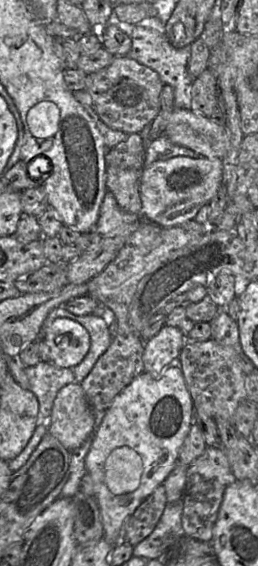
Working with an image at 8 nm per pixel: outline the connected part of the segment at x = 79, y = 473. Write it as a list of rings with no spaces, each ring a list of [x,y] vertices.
[[[104,411],[95,412],[94,426],[91,434],[85,442],[77,449],[71,452],[69,469],[66,473],[66,482],[61,490],[59,497],[72,498],[79,490],[80,480],[86,472],[85,457],[90,450],[95,434],[105,415]]]

